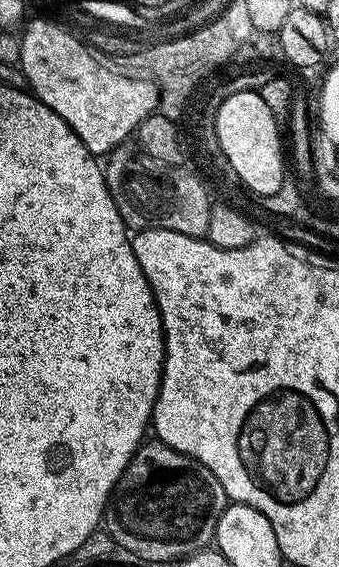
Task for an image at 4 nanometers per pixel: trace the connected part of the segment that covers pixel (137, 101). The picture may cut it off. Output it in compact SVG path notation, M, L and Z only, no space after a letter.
M45 19L34 20L21 29L22 45L16 60L27 76L29 91L74 133L77 140L84 142L94 157L105 157L119 144L127 143L144 118L155 115L160 104L158 86L153 79L135 78L125 71L105 68L101 64L103 61L57 19Z

